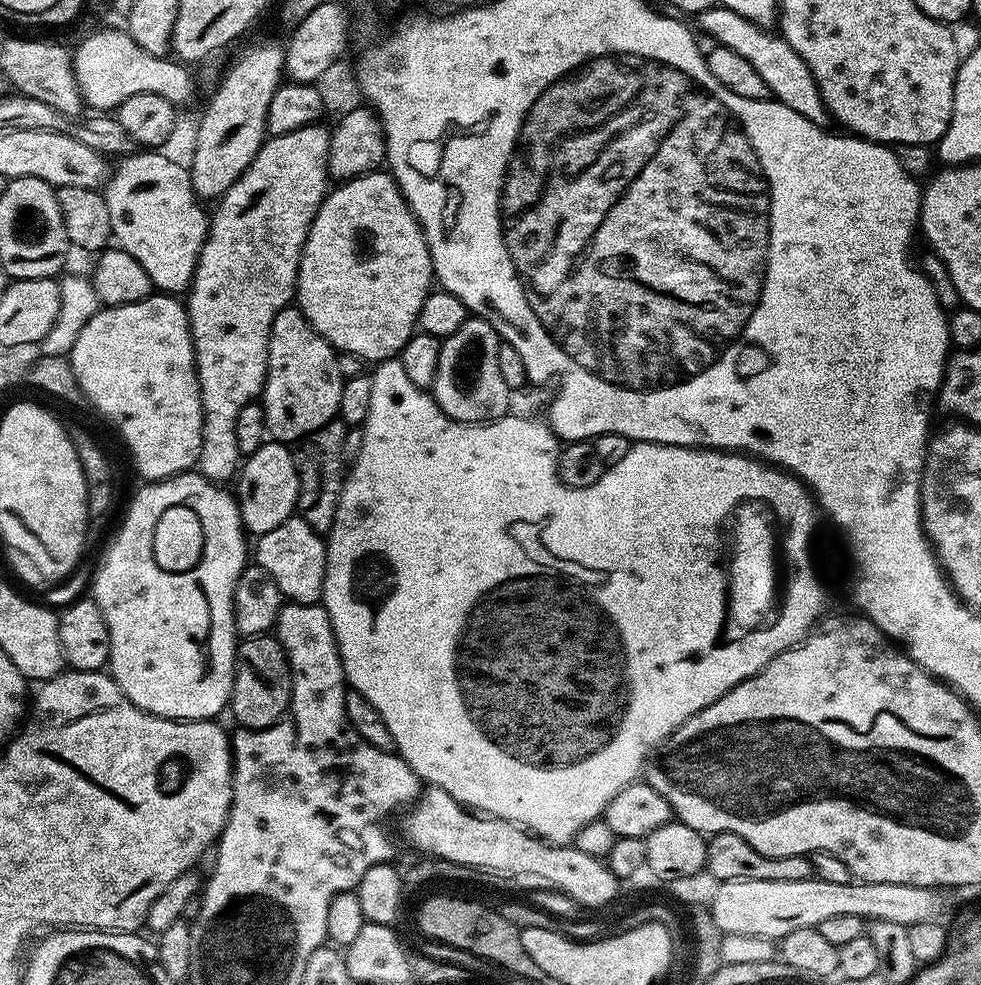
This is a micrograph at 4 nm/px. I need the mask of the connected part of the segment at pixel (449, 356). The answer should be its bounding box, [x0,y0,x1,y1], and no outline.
[430,315,510,424]

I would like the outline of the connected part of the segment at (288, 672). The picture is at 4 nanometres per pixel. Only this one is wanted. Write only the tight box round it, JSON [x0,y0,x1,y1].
[230,635,292,732]

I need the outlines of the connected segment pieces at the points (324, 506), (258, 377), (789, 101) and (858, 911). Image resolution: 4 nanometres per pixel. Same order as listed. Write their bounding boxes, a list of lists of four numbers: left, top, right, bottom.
[[295,420,349,534],[186,122,332,481],[699,6,826,125],[710,878,944,942]]

